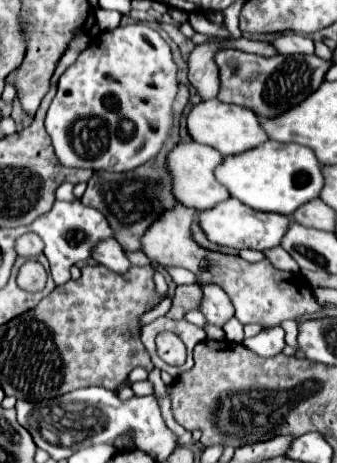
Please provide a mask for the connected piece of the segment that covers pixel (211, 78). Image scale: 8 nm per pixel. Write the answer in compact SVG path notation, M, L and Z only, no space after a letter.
M215 38L199 44L193 48L191 56L189 56L189 68L191 68L191 86L197 88L199 96L203 100L209 100L209 98L215 98L217 92L219 92L219 70L217 70L217 64L215 64L215 54L217 50L221 48L239 48L239 40L235 44L229 44L229 40L225 42L217 42Z

